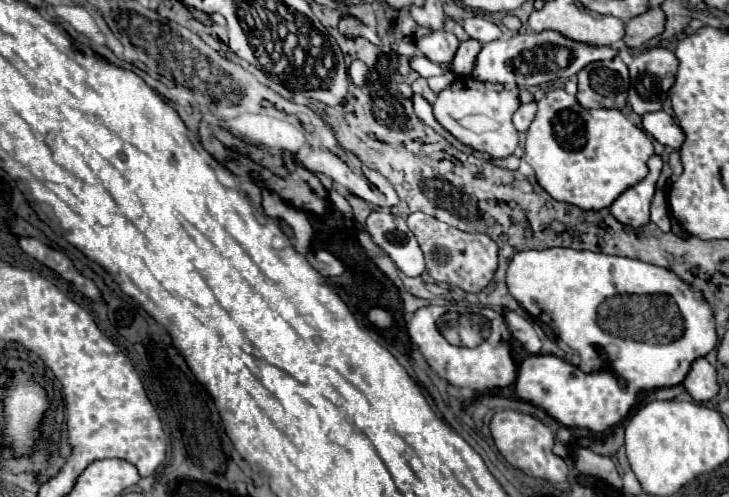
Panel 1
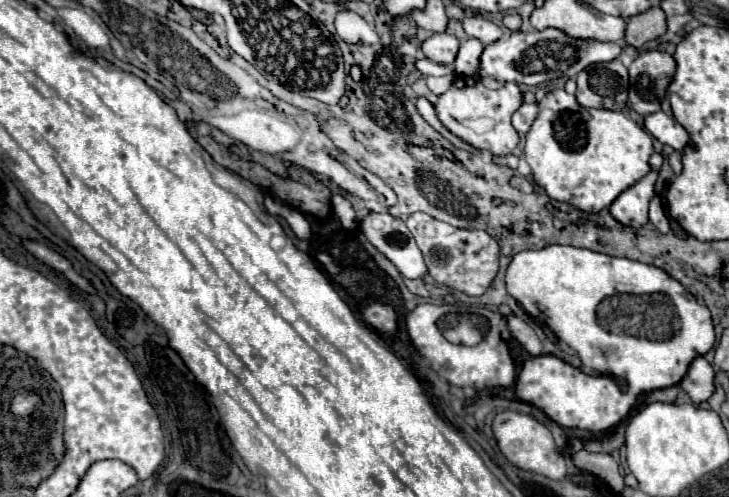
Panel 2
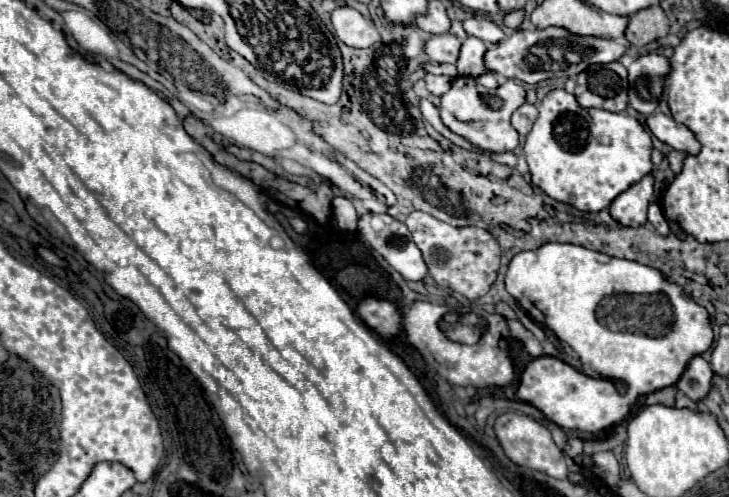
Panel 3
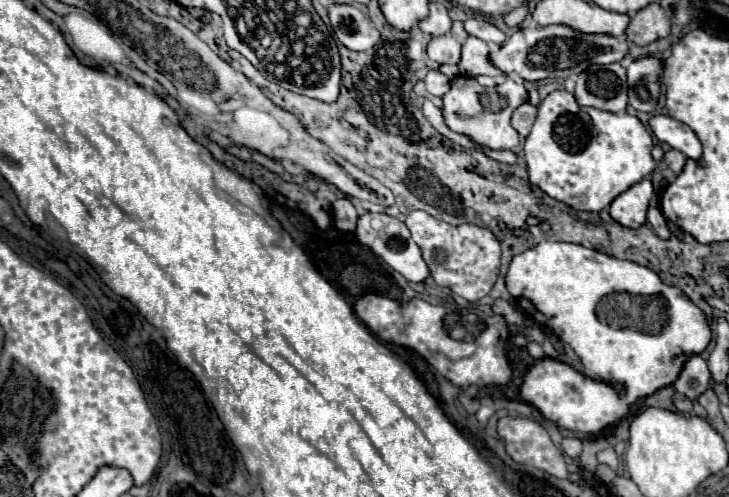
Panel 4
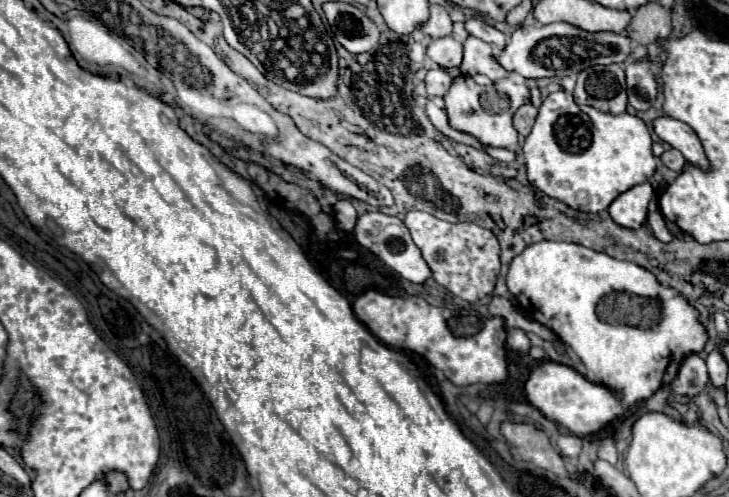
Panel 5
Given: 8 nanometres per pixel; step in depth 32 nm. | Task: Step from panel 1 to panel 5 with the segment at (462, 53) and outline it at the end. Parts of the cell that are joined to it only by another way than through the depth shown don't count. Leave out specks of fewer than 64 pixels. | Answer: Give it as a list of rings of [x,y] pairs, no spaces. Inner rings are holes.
[[[468,36],[468,40],[464,42],[464,58],[460,64],[460,72],[464,76],[486,74],[492,80],[508,76],[508,72],[504,72],[504,68],[500,68],[500,64],[492,60],[492,46],[474,36]]]

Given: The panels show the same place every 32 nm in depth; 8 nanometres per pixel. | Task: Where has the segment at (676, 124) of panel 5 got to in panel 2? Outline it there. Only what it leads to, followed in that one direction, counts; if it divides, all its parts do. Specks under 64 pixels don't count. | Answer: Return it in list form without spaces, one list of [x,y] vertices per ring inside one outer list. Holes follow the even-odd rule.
[[[662,110],[644,116],[644,126],[656,140],[672,146],[674,150],[682,150],[690,142],[688,132],[684,132],[684,128]]]

